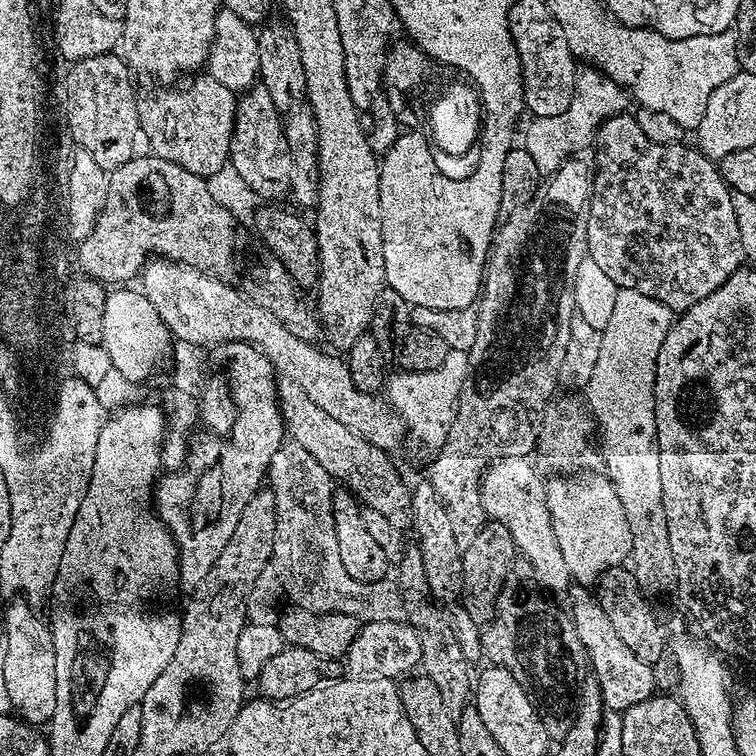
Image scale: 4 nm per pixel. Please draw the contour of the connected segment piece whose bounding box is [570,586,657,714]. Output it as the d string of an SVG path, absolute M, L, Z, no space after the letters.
M576 586L571 589L573 604L570 615L573 624L578 630L578 638L584 644L584 650L588 654L591 667L596 668L598 687L603 694L604 704L607 709L613 713L622 714L630 706L638 706L646 702L657 691L656 688L656 671L657 669L651 664L642 662L626 642L614 632L614 626L606 618L606 614L600 609L599 599L592 596L587 587Z

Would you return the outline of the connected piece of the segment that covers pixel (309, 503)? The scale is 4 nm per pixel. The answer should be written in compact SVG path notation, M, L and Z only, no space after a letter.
M285 442L281 444L280 448L274 454L274 458L268 464L267 471L272 472L273 484L270 484L270 490L274 493L274 502L276 503L276 518L274 521L274 534L272 536L272 548L276 551L274 556L275 567L278 568L281 564L288 564L288 581L282 584L283 591L288 592L288 596L293 605L298 608L305 608L311 612L345 612L348 616L354 616L359 618L361 621L367 622L369 620L391 620L393 619L394 610L398 608L398 588L395 583L388 584L389 582L381 582L379 584L363 584L358 582L354 578L350 578L350 574L346 574L346 570L342 566L342 557L338 555L338 538L334 534L334 518L328 520L328 511L332 509L332 493L334 491L333 478L322 470L322 466L318 464L317 459L304 450L302 446L293 442Z

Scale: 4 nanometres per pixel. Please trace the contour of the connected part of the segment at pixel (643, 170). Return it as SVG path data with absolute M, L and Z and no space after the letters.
M621 114L610 116L600 125L595 137L596 152L594 151L595 172L592 177L592 196L588 202L588 255L598 264L599 269L611 279L616 286L638 290L638 294L646 294L646 298L654 298L662 302L667 308L671 308L673 313L679 314L686 311L690 306L702 302L718 286L722 286L745 263L744 247L742 238L738 234L738 218L734 214L734 204L732 202L733 193L730 191L724 179L720 176L719 167L708 157L702 155L695 147L689 146L658 146L642 134L638 127L635 115Z

